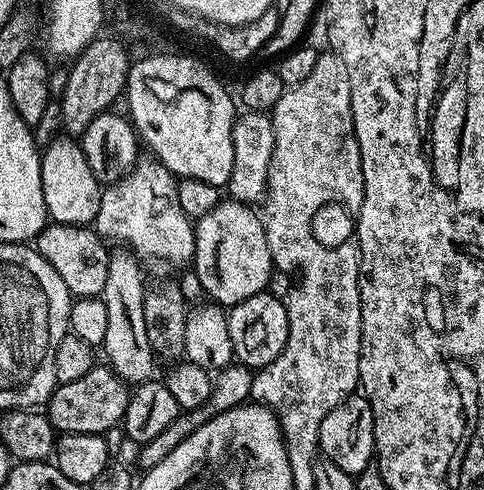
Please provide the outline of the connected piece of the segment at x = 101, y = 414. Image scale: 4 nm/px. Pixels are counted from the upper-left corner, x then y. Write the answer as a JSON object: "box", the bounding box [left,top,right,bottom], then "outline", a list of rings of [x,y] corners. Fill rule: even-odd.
{"box":[45,364,128,435],"outline":[[[99,364],[91,368],[89,374],[77,382],[59,384],[52,392],[45,406],[45,415],[51,426],[58,433],[97,433],[102,435],[107,429],[122,421],[127,411],[128,391],[113,371],[106,365]]]}

